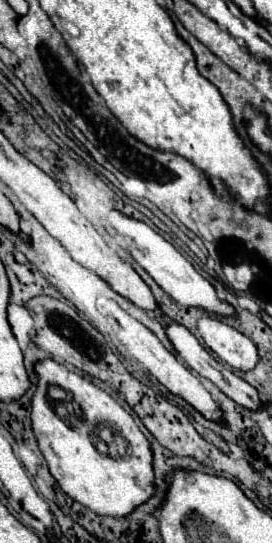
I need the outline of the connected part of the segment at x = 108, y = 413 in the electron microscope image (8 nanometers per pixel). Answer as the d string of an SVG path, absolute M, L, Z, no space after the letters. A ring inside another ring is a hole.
M52 358L36 362L34 370L38 374L38 386L30 402L32 432L60 488L100 516L126 516L146 502L154 492L152 452L150 442L134 418L110 394ZM70 402L78 406L74 408L80 418L76 426L58 414L70 412Z

